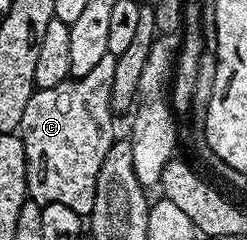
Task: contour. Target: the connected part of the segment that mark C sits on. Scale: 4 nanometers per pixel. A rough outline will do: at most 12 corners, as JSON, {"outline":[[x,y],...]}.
{"outline":[[116,55],[34,90],[32,202],[92,216],[113,148]]}

